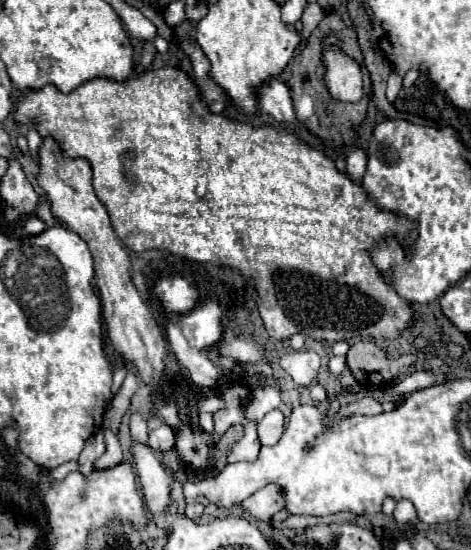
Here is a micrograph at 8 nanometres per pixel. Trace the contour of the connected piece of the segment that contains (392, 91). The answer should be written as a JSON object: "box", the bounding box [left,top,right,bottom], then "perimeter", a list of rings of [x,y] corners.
{"box":[387,73,403,101],"perimeter":[[[393,73],[393,75],[389,77],[389,81],[387,81],[387,99],[389,99],[389,101],[395,101],[395,97],[397,97],[399,91],[401,91],[401,87],[403,87],[403,77],[397,75],[397,73]]]}

